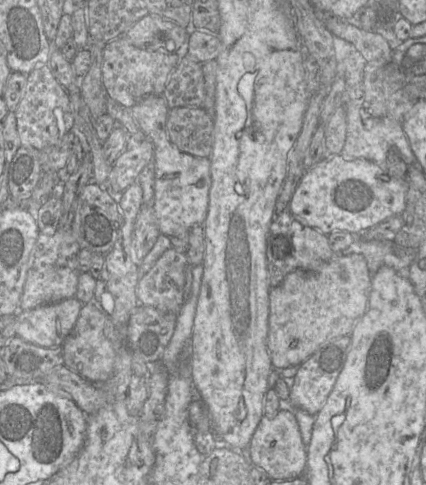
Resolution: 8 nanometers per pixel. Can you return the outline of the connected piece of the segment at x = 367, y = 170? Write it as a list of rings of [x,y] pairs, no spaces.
[[[340,154],[321,159],[306,170],[289,202],[288,210],[309,227],[325,235],[333,231],[348,231],[360,235],[393,215],[402,214],[406,207],[408,182],[391,176],[365,158],[345,160]]]

